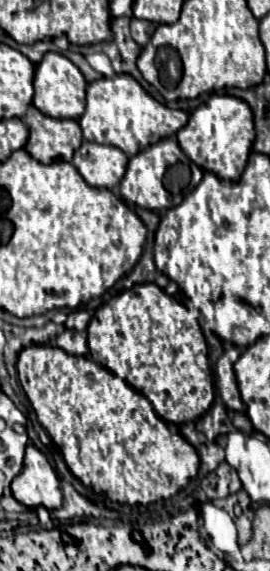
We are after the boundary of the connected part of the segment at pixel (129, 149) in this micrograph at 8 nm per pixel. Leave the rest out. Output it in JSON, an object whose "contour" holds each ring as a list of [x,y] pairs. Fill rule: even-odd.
{"contour":[[[117,73],[115,77],[103,77],[95,83],[89,83],[85,113],[79,117],[79,125],[87,141],[115,145],[131,157],[143,147],[165,139],[167,135],[173,137],[188,119],[189,114],[183,109],[169,109],[167,105],[159,103],[151,93],[147,93],[139,85],[133,75]]]}

